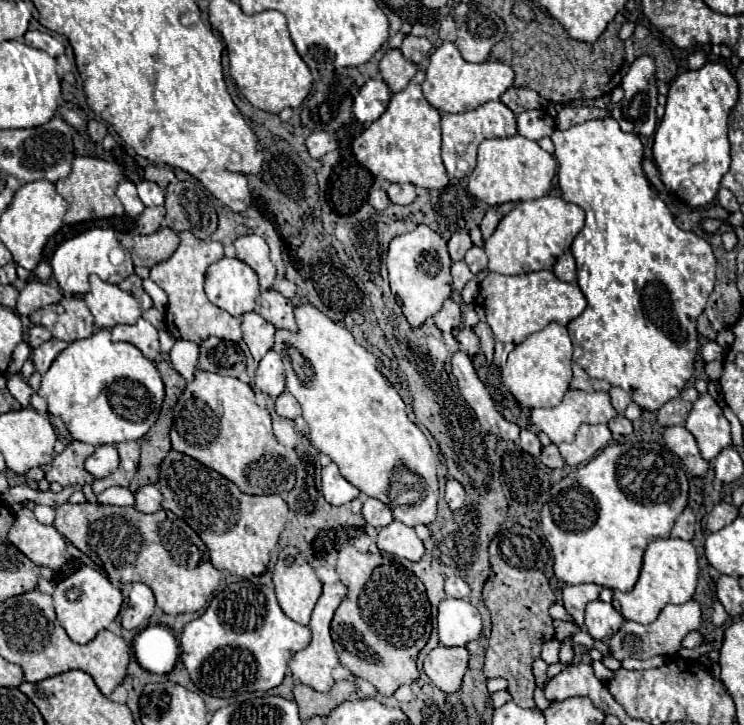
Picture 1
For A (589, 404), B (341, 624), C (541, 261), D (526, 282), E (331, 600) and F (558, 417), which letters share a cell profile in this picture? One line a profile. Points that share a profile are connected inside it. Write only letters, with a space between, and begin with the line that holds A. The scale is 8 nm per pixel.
A F
B
C
D
E

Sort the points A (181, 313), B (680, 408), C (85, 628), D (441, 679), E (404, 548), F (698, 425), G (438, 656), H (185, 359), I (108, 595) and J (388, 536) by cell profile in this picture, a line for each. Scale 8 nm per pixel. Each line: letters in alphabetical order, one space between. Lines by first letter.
A
B
C I
D G
E J
F
H

